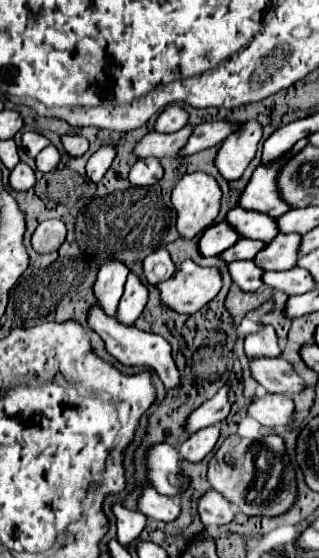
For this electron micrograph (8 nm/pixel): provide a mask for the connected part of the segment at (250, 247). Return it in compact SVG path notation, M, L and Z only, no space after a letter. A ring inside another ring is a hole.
M241 239L241 243L235 243L229 251L221 253L221 257L225 261L235 261L235 259L255 259L255 255L265 249L267 243L261 243L261 241L253 241L253 239Z

